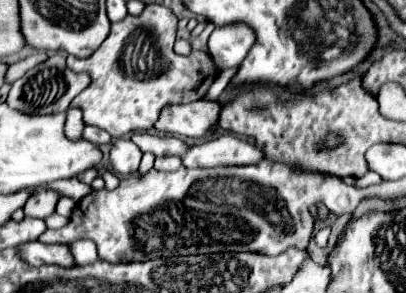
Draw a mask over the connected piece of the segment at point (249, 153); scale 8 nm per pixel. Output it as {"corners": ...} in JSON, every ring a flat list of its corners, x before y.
{"corners":[[231,133,195,143,181,155,185,167,219,167,219,165,251,165,263,161,265,155,255,143,243,141]]}

